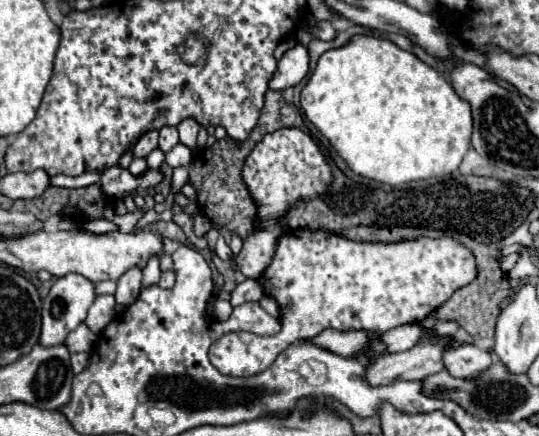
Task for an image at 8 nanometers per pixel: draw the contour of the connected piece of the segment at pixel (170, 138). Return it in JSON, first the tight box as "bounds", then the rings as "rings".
{"bounds":[158,125,178,153],"rings":[[[164,125],[164,127],[160,129],[160,143],[158,143],[158,147],[166,153],[166,151],[172,149],[176,143],[178,143],[178,129],[176,129],[176,127],[170,127],[170,125]]]}

